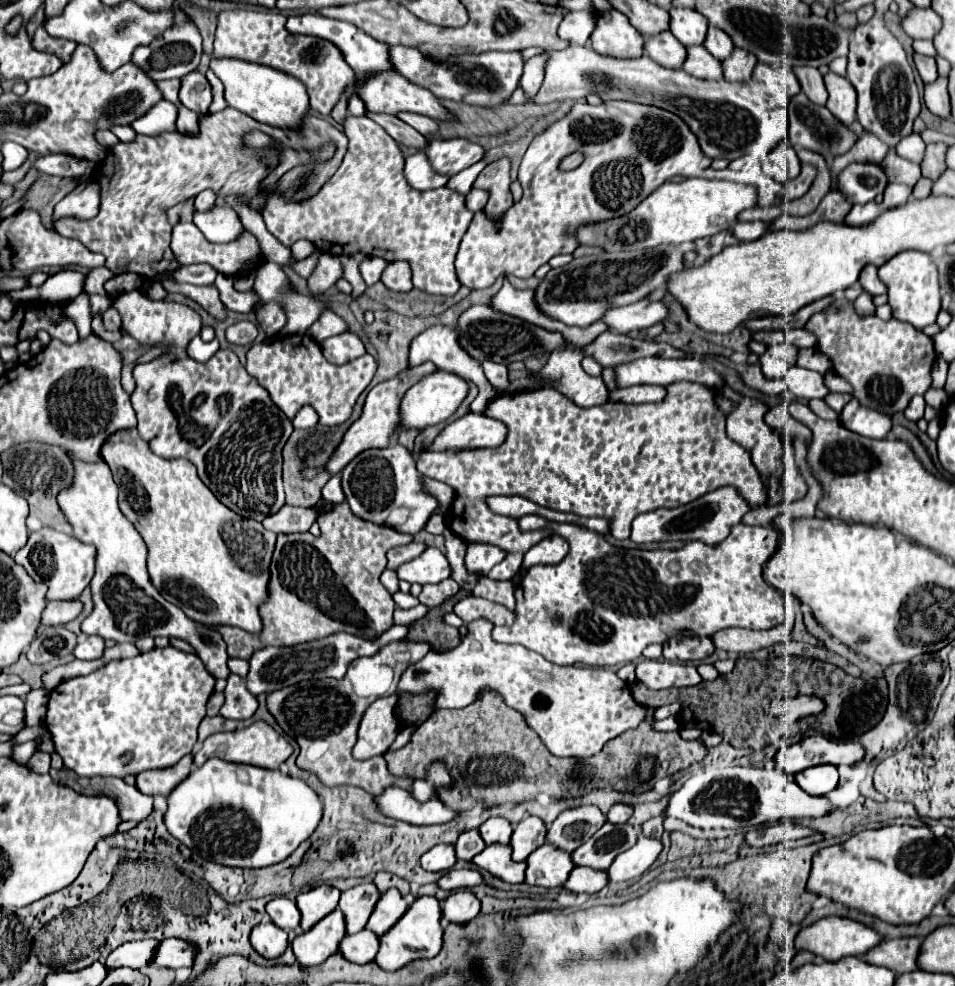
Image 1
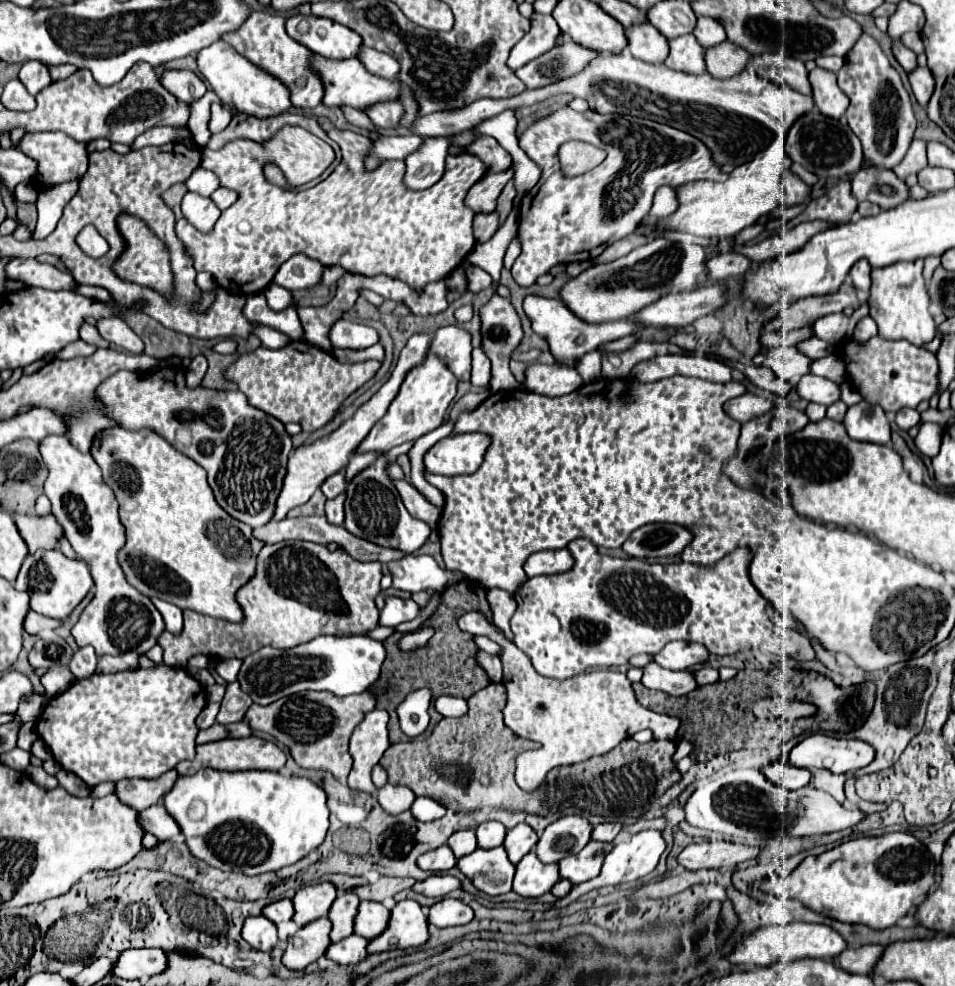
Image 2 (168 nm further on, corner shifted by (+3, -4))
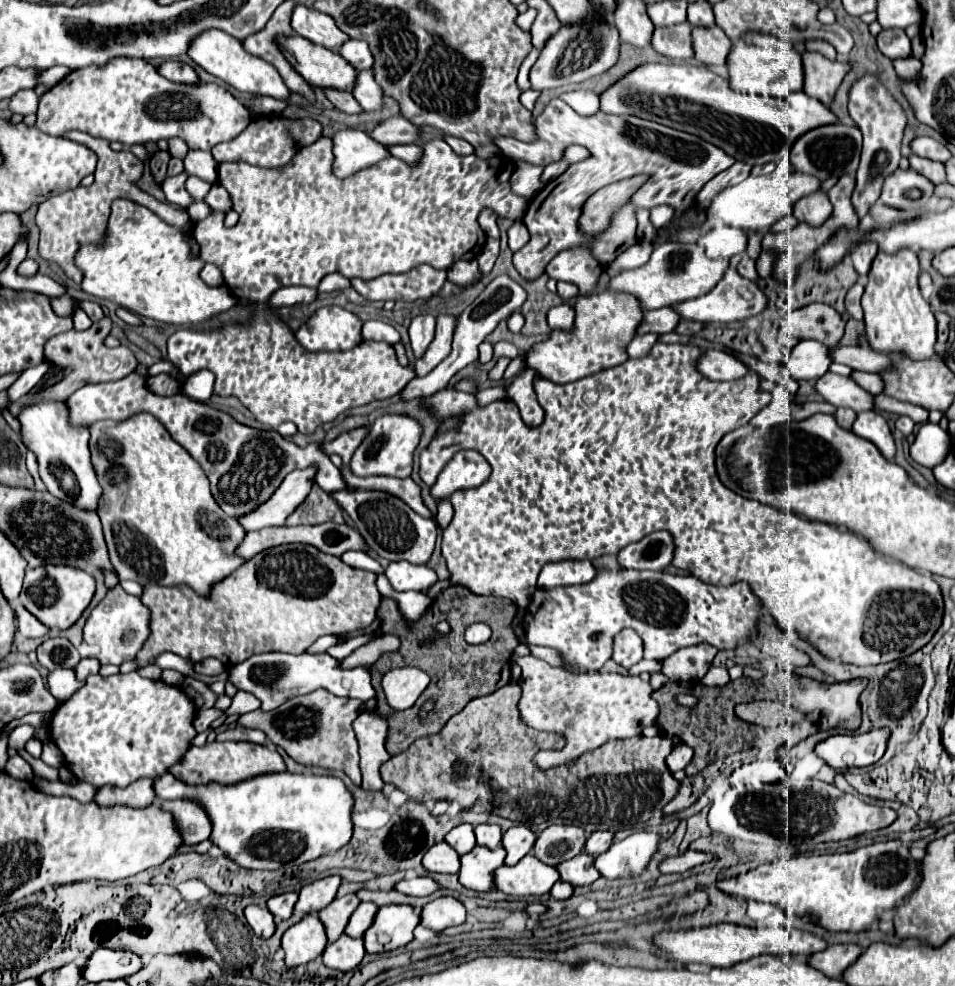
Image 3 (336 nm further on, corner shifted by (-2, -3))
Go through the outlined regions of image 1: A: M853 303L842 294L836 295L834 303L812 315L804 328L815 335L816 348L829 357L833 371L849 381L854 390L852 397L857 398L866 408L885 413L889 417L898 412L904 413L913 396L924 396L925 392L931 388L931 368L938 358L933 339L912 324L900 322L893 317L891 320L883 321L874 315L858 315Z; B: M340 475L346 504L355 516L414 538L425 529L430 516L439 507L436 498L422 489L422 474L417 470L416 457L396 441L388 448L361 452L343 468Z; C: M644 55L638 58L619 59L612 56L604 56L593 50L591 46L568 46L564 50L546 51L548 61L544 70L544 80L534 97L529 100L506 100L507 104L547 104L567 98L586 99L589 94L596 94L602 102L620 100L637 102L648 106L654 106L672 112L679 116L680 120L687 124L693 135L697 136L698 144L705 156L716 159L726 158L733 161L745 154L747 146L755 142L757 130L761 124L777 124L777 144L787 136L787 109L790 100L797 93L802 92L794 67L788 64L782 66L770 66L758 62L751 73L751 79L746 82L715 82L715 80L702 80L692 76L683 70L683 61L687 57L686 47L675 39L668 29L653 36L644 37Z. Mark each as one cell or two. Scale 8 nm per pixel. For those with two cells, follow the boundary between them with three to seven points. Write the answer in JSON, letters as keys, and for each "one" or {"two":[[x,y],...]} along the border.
{"A":"one","B":"one","C":{"two":[[644,55],[648,55],[665,67],[682,67]]}}

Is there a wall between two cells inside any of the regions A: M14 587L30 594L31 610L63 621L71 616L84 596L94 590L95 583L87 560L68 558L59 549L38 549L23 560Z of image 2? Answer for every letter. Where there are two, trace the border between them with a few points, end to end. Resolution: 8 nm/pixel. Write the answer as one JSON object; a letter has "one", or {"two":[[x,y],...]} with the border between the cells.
{"A":"one"}

